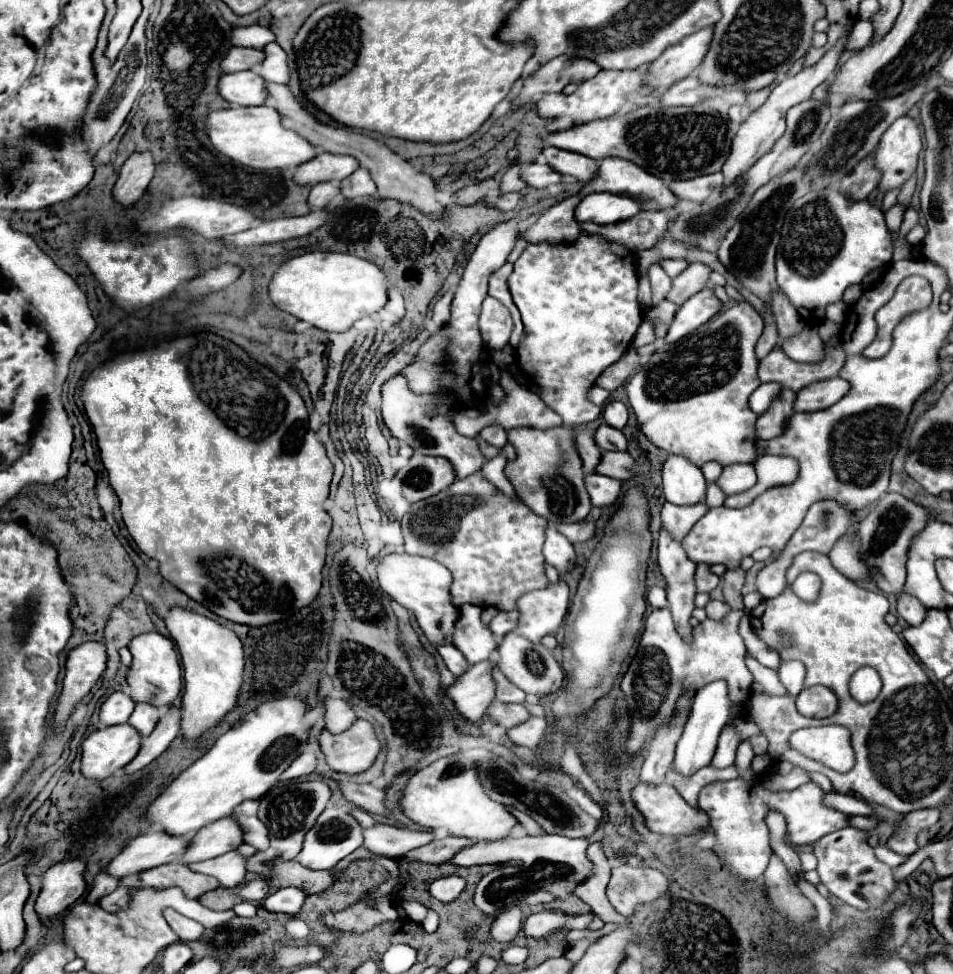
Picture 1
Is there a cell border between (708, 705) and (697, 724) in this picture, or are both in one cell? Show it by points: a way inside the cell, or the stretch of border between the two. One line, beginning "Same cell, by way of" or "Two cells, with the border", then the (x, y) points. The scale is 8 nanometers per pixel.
Same cell, by way of (698, 715)

